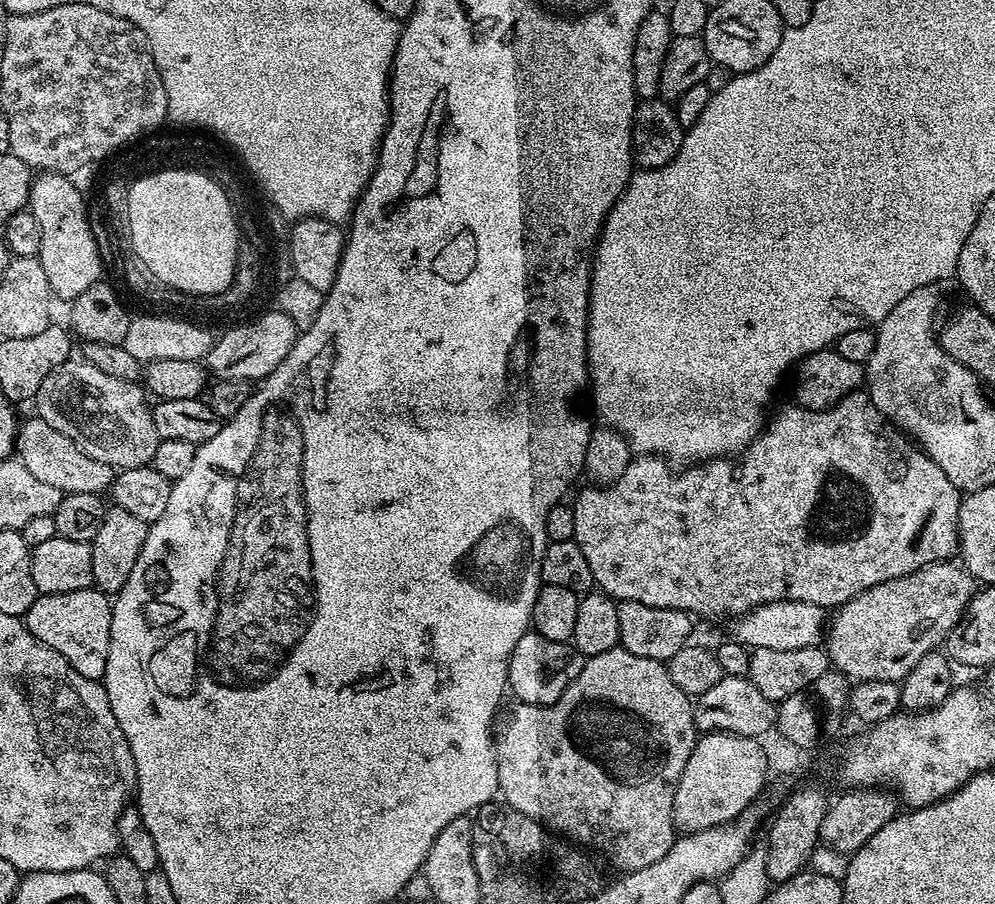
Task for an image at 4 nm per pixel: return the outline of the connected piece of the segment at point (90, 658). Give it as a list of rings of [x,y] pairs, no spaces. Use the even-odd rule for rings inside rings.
[[[99,587],[83,588],[66,594],[37,595],[34,606],[23,616],[24,625],[50,650],[62,654],[78,674],[91,680],[100,680],[106,670],[110,650],[110,622],[112,600],[104,597]]]

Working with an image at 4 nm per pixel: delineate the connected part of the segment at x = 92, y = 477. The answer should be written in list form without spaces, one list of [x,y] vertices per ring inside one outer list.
[[[32,414],[28,421],[19,425],[16,433],[16,452],[20,463],[39,478],[46,482],[46,486],[54,486],[62,494],[73,492],[74,494],[104,494],[113,487],[114,469],[106,462],[100,462],[90,458],[78,446],[50,428],[49,423],[44,422],[42,417]]]

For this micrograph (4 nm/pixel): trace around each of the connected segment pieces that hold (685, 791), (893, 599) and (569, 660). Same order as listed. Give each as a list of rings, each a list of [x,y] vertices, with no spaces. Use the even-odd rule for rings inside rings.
[[[729,732],[703,733],[682,770],[682,778],[678,778],[678,786],[671,793],[672,823],[684,834],[726,824],[749,811],[748,803],[763,790],[764,779],[769,776],[759,739]]]
[[[956,562],[927,564],[925,568],[914,570],[902,578],[894,578],[873,588],[867,588],[862,594],[850,598],[845,604],[835,609],[833,616],[836,617],[833,620],[831,617],[827,625],[826,651],[831,667],[852,682],[903,681],[904,676],[910,674],[914,666],[918,666],[918,661],[927,652],[937,651],[945,643],[952,627],[964,619],[977,592],[977,581],[972,579],[967,568]]]
[[[529,630],[522,638],[518,638],[518,646],[514,646],[512,651],[508,663],[508,688],[519,702],[555,704],[573,678],[580,673],[581,663],[582,657],[571,643],[554,642],[550,638],[542,638],[535,630]]]

